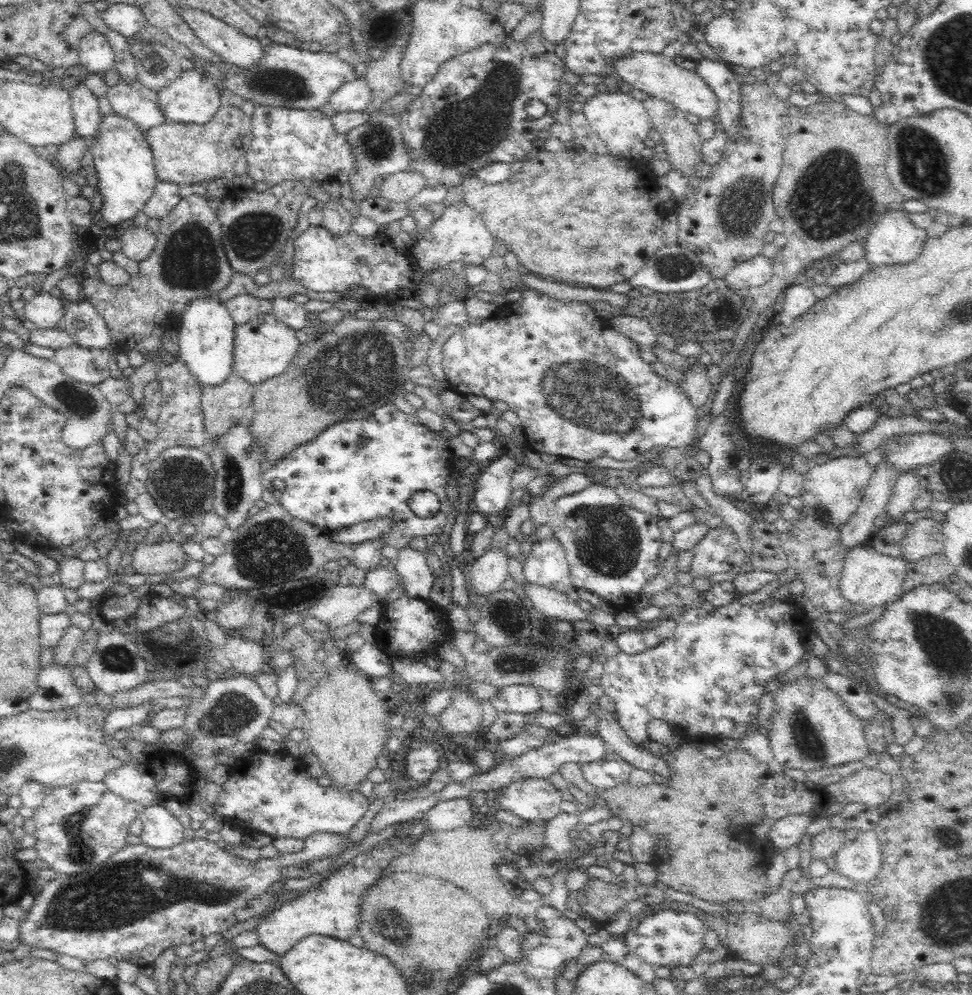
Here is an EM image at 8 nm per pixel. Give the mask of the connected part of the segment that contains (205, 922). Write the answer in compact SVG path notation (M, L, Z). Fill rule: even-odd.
M316 832L314 835L308 836L306 839L302 840L304 841L304 847L299 852L279 852L278 856L259 858L254 862L242 859L234 853L228 852L226 849L219 848L216 842L210 842L207 838L195 837L193 840L183 840L181 844L176 844L176 846L166 849L150 848L145 843L128 845L122 848L120 852L116 852L116 855L112 856L112 858L108 858L108 861L90 868L85 872L57 877L54 880L49 880L46 884L42 884L39 893L33 895L33 904L28 910L22 910L16 903L12 902L6 904L4 912L5 916L18 919L18 939L15 945L26 945L31 948L36 947L42 950L52 951L53 953L79 959L86 964L116 957L118 961L127 961L139 967L152 966L154 961L158 959L166 949L174 948L182 944L191 945L196 941L203 941L204 938L210 936L210 934L216 934L216 932L221 933L223 930L226 931L233 925L236 925L235 912L241 908L248 907L251 900L254 900L257 896L263 895L266 891L270 890L274 884L282 882L282 880L285 879L283 869L289 867L304 869L321 858L337 856L349 848L350 842L348 836L330 832Z

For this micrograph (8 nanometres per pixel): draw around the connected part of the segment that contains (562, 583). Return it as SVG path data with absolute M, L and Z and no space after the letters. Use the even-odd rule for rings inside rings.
M556 538L534 542L522 564L525 580L563 593L574 589L565 556L564 546Z

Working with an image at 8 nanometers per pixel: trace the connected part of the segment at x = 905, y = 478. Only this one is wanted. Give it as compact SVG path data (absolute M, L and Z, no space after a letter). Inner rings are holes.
M911 469L899 474L898 481L894 484L885 511L892 520L899 521L904 512L913 510L912 501L920 493L920 480L917 470Z

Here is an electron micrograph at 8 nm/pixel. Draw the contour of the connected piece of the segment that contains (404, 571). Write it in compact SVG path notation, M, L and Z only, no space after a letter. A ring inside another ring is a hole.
M408 544L402 546L394 569L403 578L403 588L406 595L415 599L428 600L428 594L430 594L432 582L434 582L434 575L428 567L427 555L423 551L412 549Z

